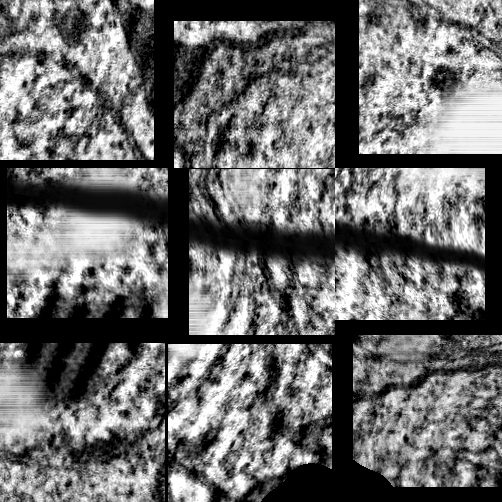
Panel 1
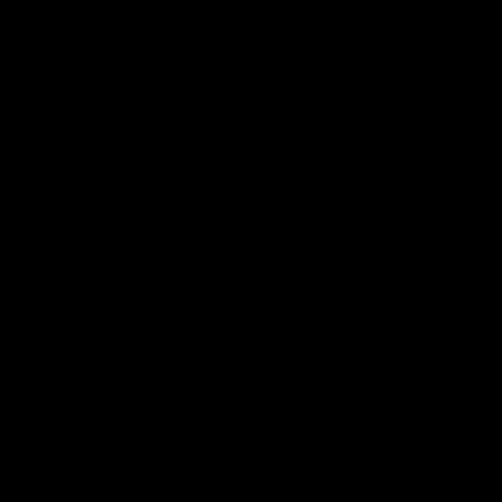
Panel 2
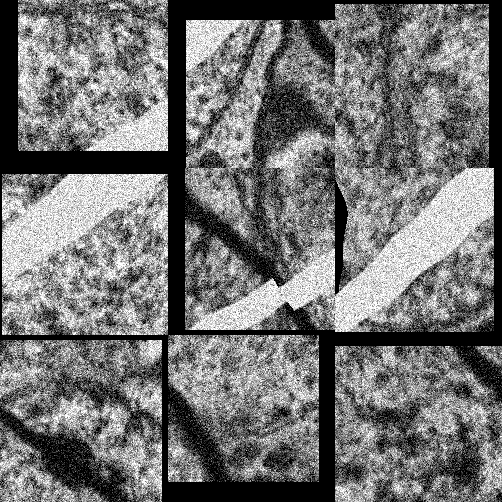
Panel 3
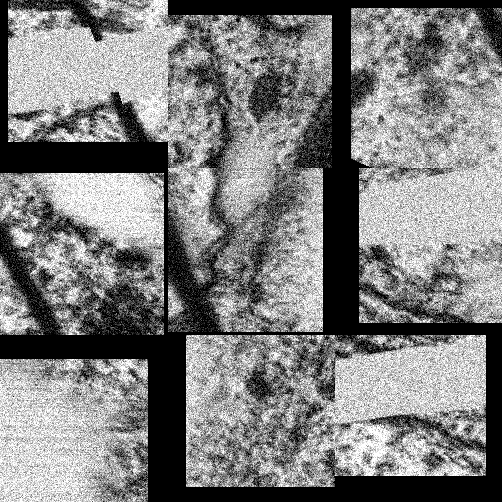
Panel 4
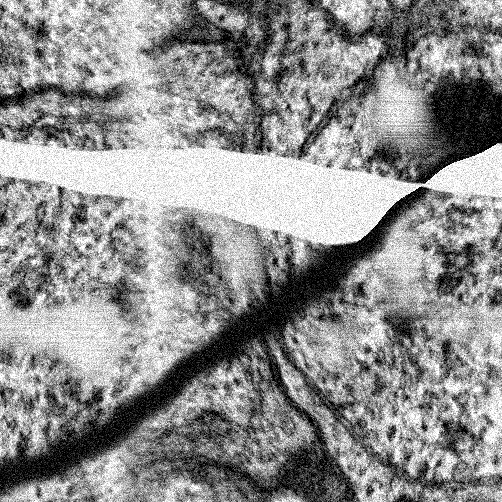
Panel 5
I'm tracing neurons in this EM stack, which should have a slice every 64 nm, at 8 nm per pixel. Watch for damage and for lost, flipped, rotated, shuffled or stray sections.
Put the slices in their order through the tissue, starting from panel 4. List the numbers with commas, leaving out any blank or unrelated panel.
4, 1, 3, 5

